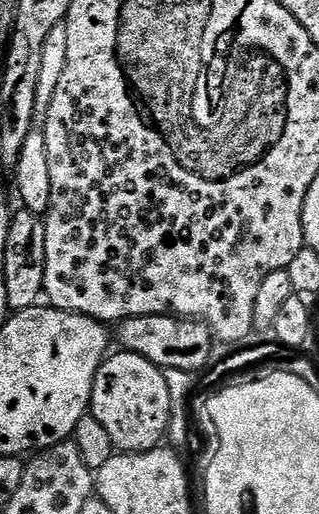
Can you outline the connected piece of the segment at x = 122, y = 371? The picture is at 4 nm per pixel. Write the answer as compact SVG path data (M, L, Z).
M119 350L117 354L111 354L103 359L96 373L92 385L89 414L93 415L96 421L100 421L100 425L104 425L108 437L112 437L115 452L139 455L145 451L154 450L167 438L172 409L172 400L168 397L168 381L164 381L163 368L157 367L152 361L131 351Z

